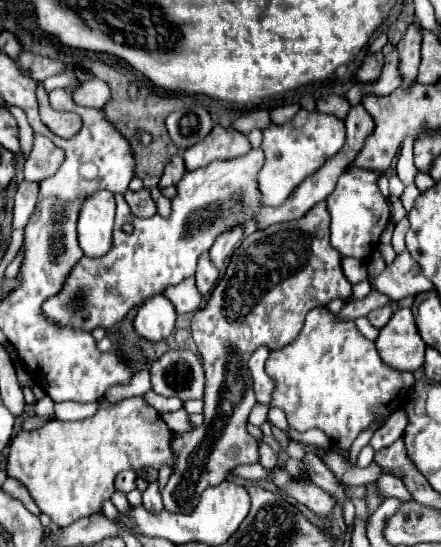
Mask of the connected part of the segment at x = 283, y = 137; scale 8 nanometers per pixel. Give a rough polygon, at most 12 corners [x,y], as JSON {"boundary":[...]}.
{"boundary":[[300,110],[262,130],[260,202],[280,206],[344,146],[344,122]]}

